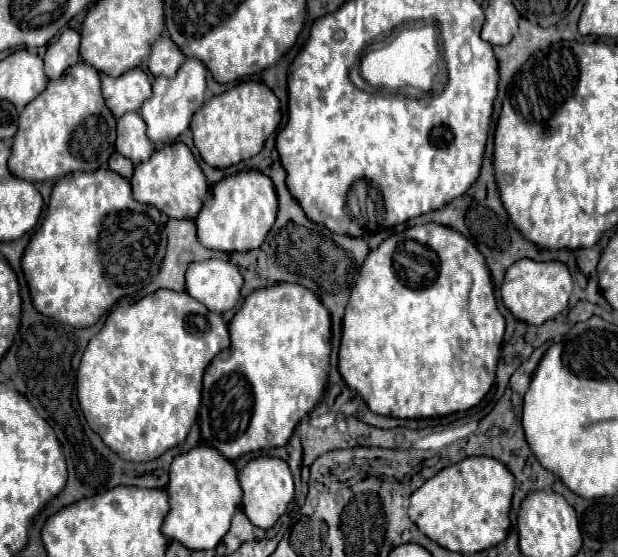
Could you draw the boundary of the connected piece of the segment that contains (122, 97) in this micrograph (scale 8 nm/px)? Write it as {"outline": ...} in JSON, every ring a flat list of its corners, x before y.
{"outline":[[130,69,120,77,102,75,102,95,108,109,118,119,128,111,138,111,152,95,152,85,142,69]]}

